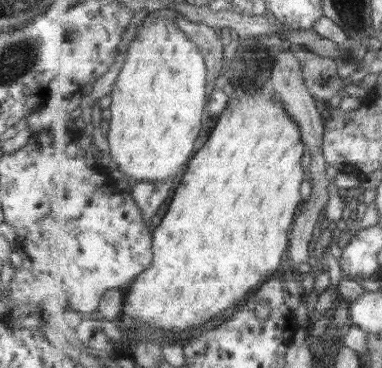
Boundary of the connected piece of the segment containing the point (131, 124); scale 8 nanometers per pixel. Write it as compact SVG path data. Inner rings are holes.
M161 16L156 18L150 17L150 19L147 19L144 25L139 27L136 39L129 45L125 65L113 85L111 93L113 98L112 105L106 107L106 109L100 108L100 111L102 111L102 118L98 127L100 127L100 129L110 129L110 148L111 151L114 151L112 155L115 162L119 165L118 175L121 175L124 178L132 176L139 181L164 181L164 179L176 177L178 173L186 171L186 167L190 165L192 158L196 157L196 151L199 151L198 139L200 139L200 133L204 131L204 125L206 125L204 119L206 119L206 111L209 111L210 103L208 103L208 101L211 101L213 92L214 89L212 89L212 83L210 83L210 67L208 67L206 57L204 57L204 53L200 51L198 43L194 43L194 41L188 37L188 33L182 31L182 29L174 23L174 19L170 19L170 17Z

